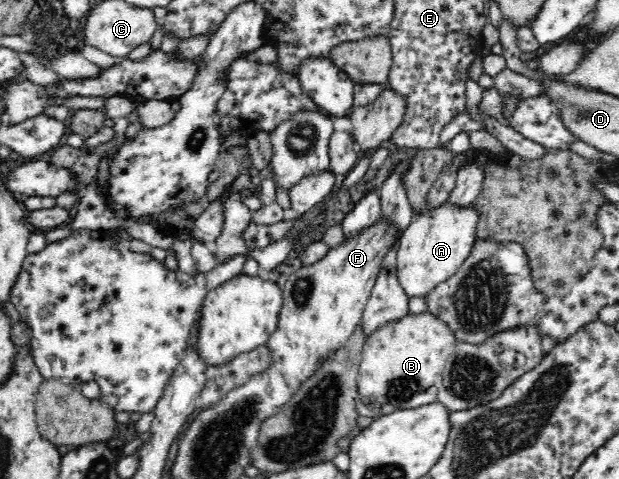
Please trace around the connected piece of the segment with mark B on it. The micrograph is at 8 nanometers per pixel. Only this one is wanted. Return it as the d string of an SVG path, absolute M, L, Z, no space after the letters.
M428 311L407 313L401 320L385 322L371 331L362 346L356 378L355 408L358 414L376 419L390 412L437 401L445 363L457 342L452 329Z

